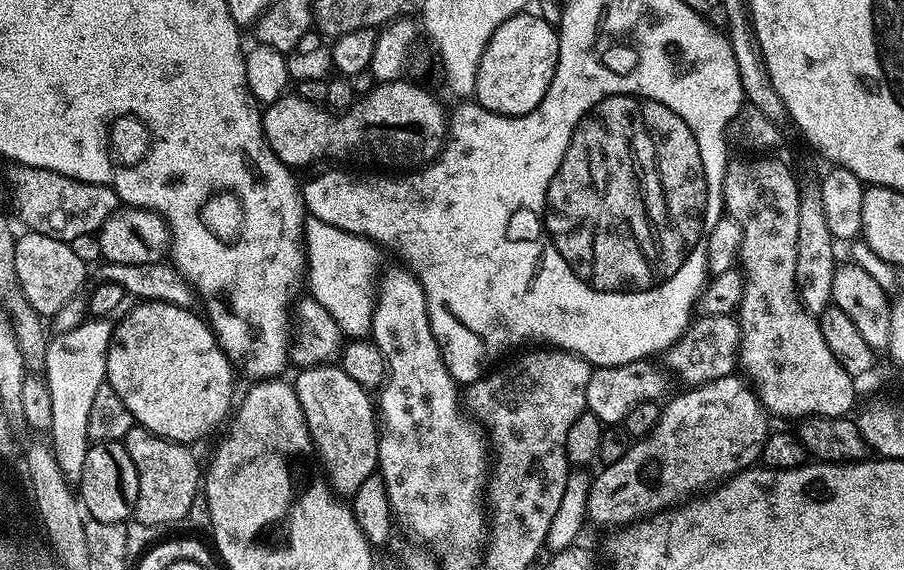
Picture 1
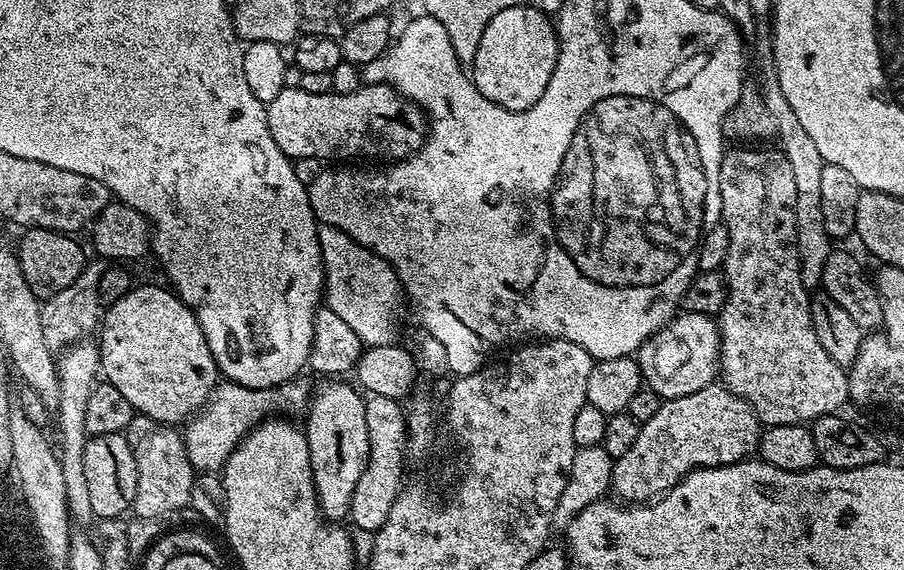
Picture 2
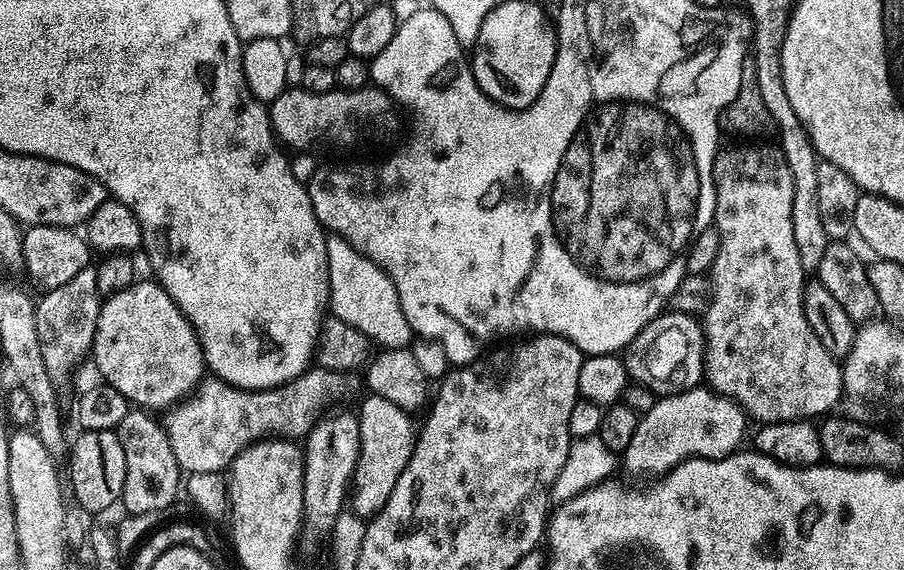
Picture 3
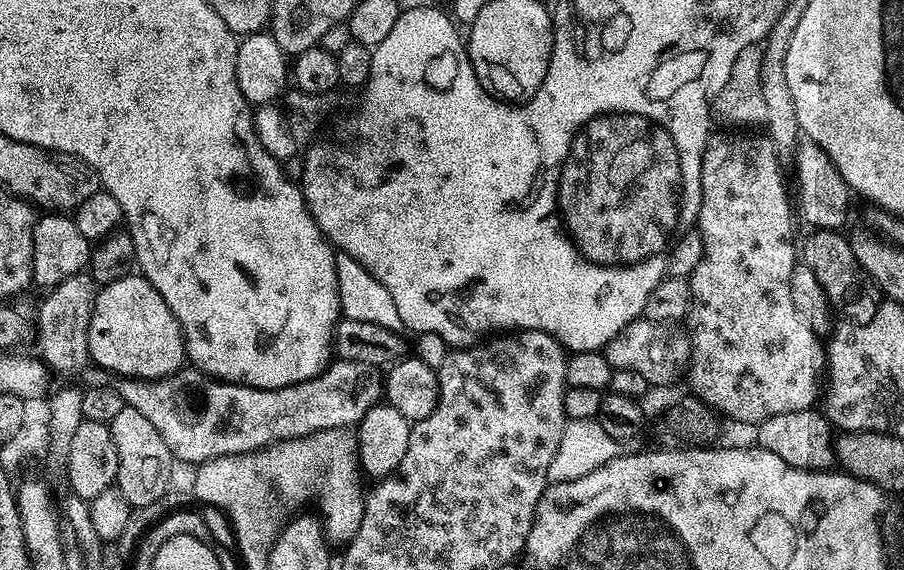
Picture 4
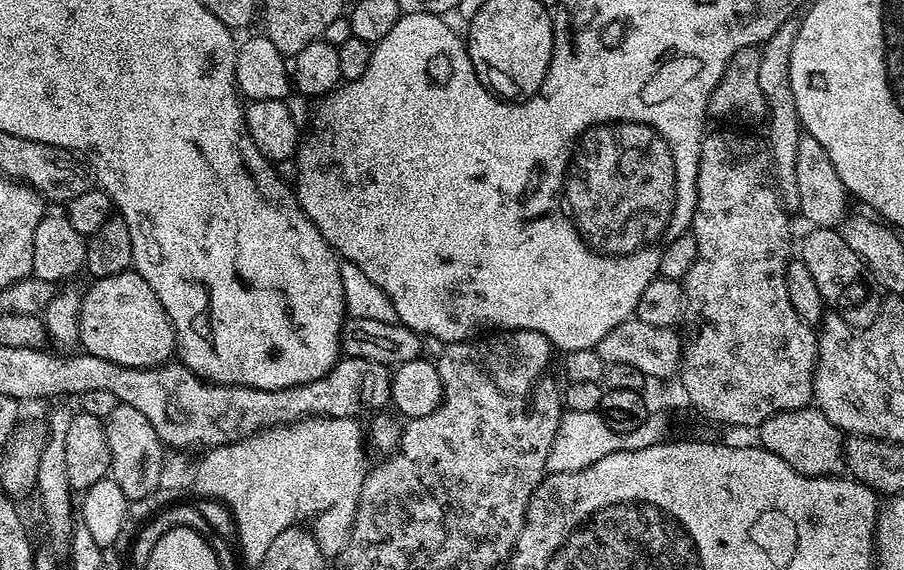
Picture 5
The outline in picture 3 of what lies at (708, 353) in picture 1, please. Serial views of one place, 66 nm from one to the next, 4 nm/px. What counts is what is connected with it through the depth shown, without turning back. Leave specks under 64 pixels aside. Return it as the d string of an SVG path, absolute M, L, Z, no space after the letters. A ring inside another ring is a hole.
M665 310L655 316L623 349L629 377L645 384L657 397L673 396L697 387L704 380L704 329L701 321L684 312Z

